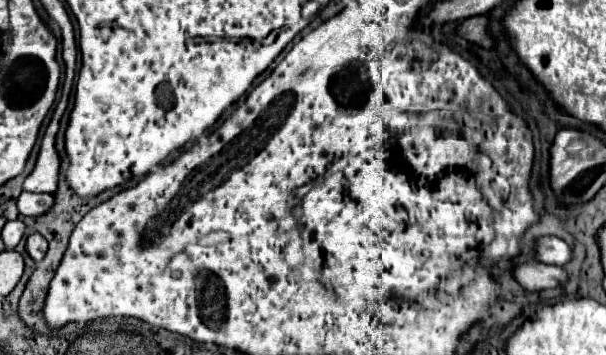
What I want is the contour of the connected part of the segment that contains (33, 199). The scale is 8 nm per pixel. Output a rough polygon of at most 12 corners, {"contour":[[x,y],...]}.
{"contour":[[22,191],[16,205],[22,215],[42,215],[52,203],[48,193]]}

